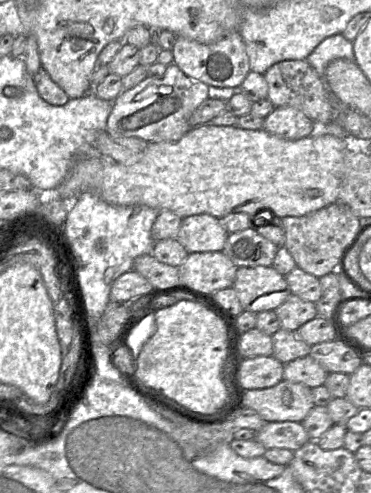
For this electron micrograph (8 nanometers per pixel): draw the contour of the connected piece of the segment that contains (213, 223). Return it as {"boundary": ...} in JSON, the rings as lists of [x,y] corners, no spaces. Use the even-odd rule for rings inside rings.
{"boundary":[[[204,213],[182,217],[176,238],[188,253],[205,252],[222,250],[228,234],[220,219]]]}

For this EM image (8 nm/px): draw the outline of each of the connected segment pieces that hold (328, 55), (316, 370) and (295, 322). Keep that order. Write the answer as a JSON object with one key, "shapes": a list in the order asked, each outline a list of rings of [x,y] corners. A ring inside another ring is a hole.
{"shapes":[[[[342,34],[323,40],[305,60],[323,77],[327,65],[335,59],[354,61],[353,42]]],[[[308,355],[284,364],[283,380],[315,388],[324,385],[328,374],[315,359]]],[[[290,294],[275,310],[281,328],[296,331],[300,326],[317,316],[315,303]]]]}

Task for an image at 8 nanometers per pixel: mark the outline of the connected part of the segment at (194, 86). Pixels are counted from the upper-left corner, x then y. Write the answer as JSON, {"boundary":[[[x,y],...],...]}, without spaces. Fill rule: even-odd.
{"boundary":[[[171,63],[161,78],[152,78],[154,88],[145,88],[144,94],[138,97],[138,85],[122,90],[112,102],[112,109],[107,118],[105,131],[114,137],[136,137],[146,142],[173,142],[179,140],[192,128],[190,116],[195,109],[208,97],[209,86],[196,79],[186,76],[180,68]],[[157,90],[163,93],[158,97],[147,97],[146,93]]]}

